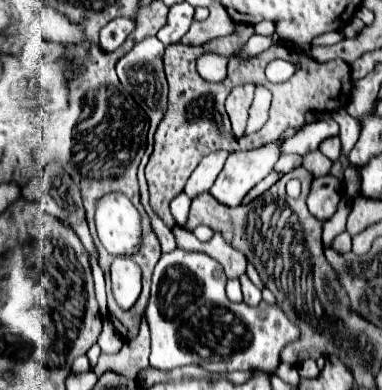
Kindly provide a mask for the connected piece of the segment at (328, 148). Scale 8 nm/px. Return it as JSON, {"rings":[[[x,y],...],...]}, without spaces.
{"rings":[[[329,138],[329,140],[325,140],[321,146],[319,146],[319,150],[329,158],[329,160],[339,160],[341,158],[341,140],[339,138]]]}

